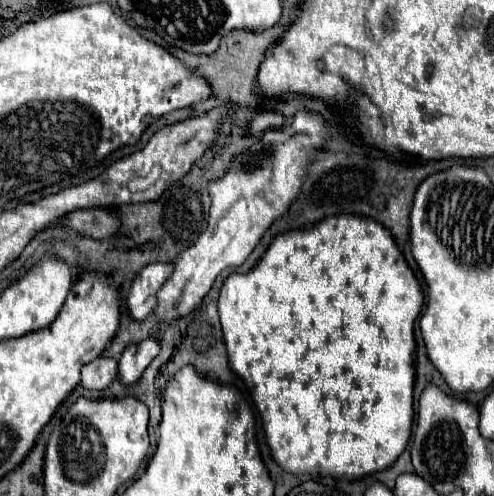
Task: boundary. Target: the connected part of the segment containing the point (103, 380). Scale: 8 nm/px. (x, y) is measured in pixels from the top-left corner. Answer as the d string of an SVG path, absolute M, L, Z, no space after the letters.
M97 357L81 369L81 385L91 391L101 391L117 377L117 361L111 357Z

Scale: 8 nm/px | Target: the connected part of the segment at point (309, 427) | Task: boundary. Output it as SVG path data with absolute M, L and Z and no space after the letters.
M361 215L327 217L311 229L283 233L269 245L263 259L249 273L245 275L233 273L227 277L227 281L221 287L219 317L229 355L229 367L245 381L251 399L261 415L265 441L279 467L293 475L318 473L323 477L361 479L365 475L385 471L397 461L397 457L407 447L413 423L413 381L415 381L413 323L421 311L421 305L423 293L419 281L405 263L401 251L397 249L391 231L377 223L375 219Z

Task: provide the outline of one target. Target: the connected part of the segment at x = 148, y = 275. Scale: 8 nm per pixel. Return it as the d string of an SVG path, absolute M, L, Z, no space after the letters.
M151 263L137 273L127 293L131 319L143 321L151 313L155 307L155 293L161 289L163 281L167 281L167 275L171 275L171 263Z

